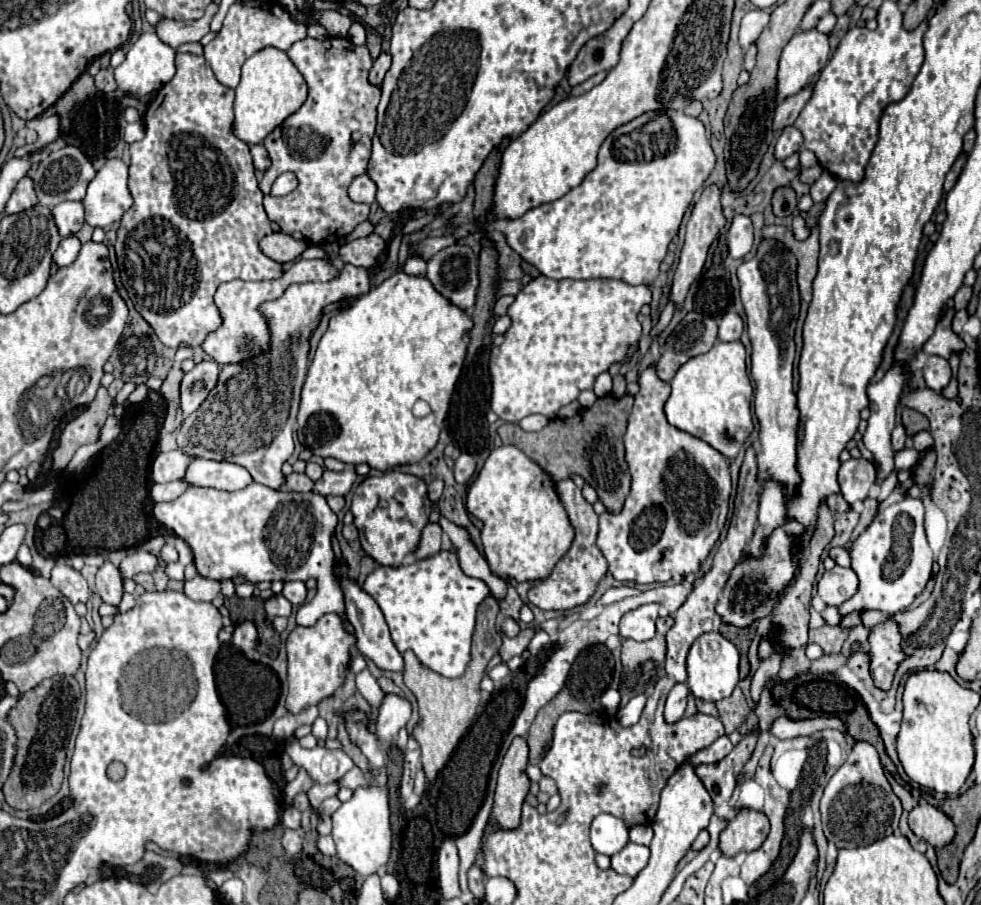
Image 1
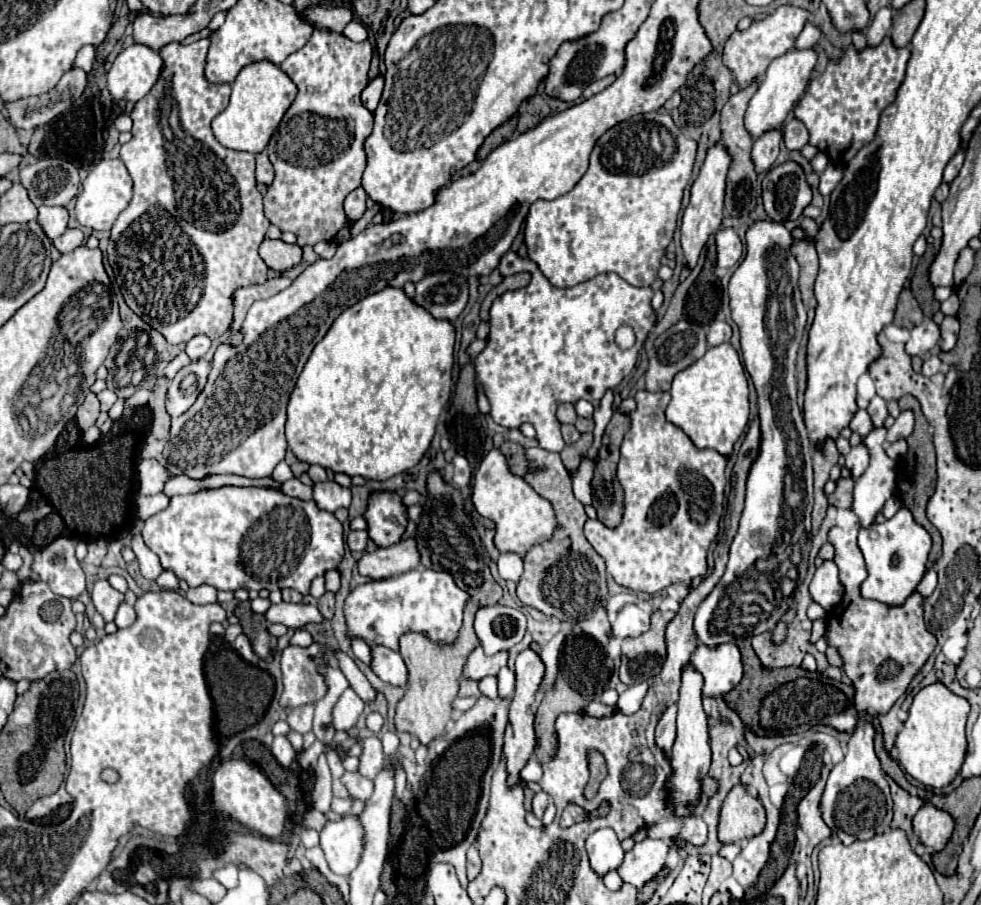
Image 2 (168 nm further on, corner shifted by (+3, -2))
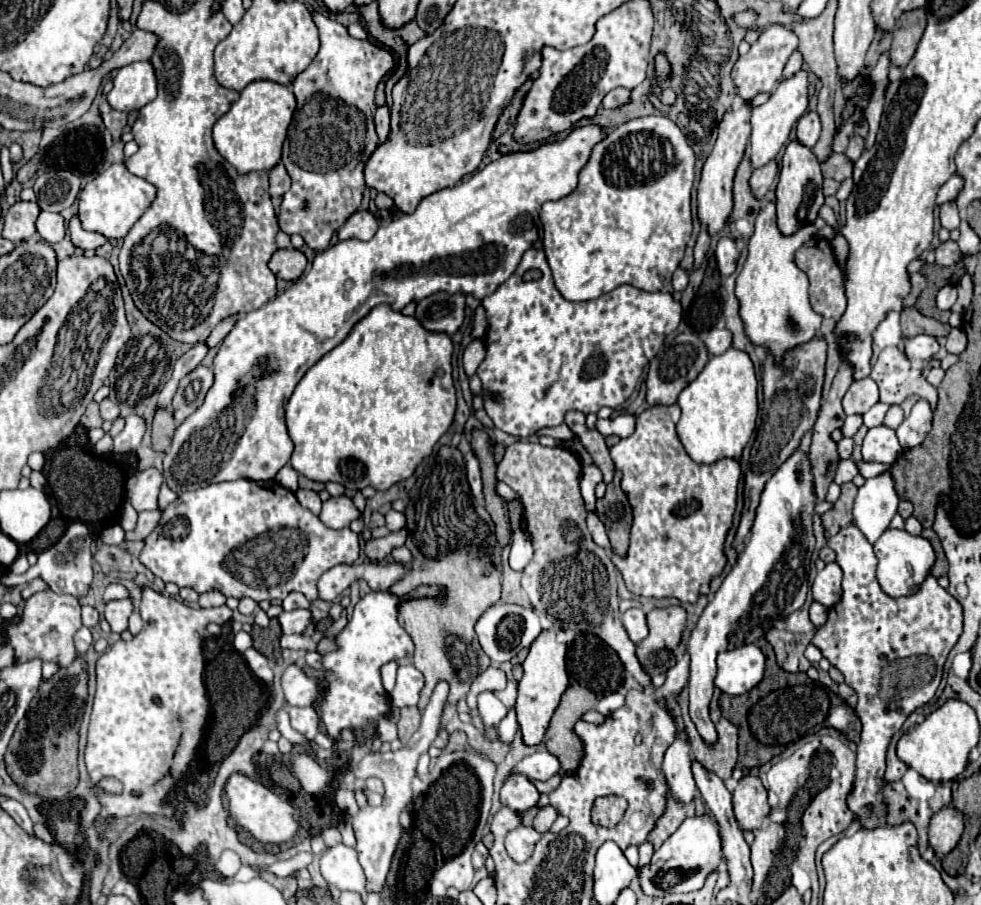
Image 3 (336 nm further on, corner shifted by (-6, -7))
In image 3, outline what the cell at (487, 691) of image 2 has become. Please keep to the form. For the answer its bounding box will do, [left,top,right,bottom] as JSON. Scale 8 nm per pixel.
[479,692,507,730]

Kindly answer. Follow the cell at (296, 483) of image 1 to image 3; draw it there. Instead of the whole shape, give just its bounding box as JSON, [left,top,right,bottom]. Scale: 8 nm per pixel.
[295,490,321,514]

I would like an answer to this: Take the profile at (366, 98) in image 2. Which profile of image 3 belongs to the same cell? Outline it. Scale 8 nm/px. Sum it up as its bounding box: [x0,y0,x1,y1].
[375,106,389,142]

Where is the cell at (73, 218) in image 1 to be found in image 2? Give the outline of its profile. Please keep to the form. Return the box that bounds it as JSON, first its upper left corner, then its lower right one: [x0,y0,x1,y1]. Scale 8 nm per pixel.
[38,207,68,241]

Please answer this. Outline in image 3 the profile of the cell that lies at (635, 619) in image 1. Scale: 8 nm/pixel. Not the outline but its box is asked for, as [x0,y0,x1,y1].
[623,608,649,644]

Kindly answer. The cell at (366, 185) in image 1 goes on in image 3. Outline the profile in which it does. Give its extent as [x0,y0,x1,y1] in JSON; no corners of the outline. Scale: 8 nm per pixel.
[339,210,379,240]

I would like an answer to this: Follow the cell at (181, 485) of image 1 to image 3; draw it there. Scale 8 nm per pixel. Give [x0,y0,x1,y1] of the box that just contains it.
[125,510,163,542]

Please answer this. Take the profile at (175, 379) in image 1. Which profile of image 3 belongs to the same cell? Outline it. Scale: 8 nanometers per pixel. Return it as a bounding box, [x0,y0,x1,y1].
[153,408,177,452]

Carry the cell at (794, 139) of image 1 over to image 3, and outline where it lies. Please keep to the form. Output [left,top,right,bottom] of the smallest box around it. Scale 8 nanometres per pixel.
[797,112,821,148]

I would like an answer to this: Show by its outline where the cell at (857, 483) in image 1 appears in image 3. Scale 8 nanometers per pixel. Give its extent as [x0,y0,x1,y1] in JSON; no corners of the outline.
[863,426,903,464]

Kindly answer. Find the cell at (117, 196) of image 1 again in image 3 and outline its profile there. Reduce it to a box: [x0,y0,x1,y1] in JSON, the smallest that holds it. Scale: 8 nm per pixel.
[79,164,155,240]

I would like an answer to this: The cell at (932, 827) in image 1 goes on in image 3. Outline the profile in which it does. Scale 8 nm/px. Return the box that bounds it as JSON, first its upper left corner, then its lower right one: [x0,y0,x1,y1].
[929,806,963,856]

